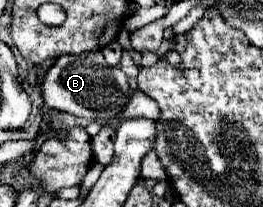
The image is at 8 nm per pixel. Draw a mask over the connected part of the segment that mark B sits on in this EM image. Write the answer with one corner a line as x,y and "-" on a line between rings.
91,51
85,55
61,55
43,79
43,99
47,107
89,121
107,121
109,117
115,117
127,101
127,91
129,85
125,73
107,65
101,51

